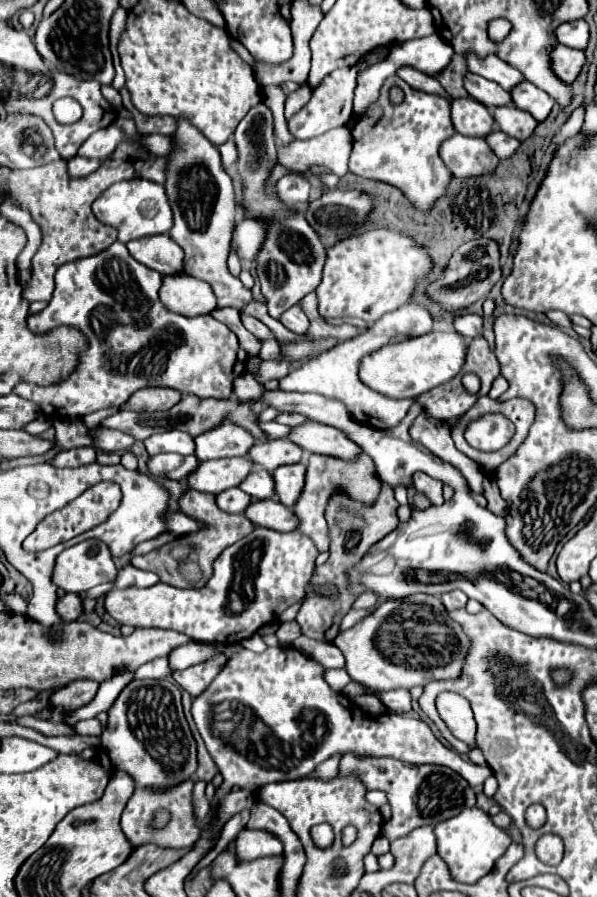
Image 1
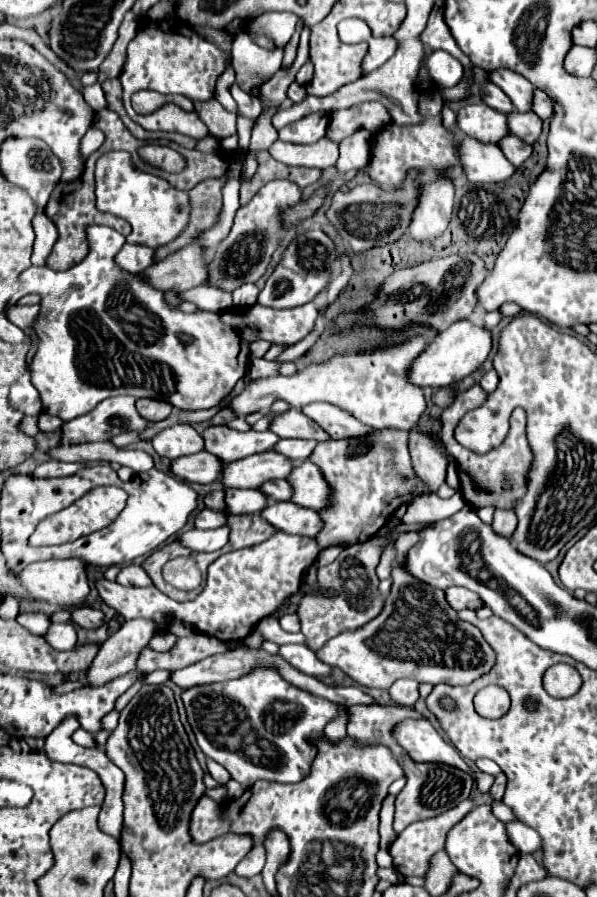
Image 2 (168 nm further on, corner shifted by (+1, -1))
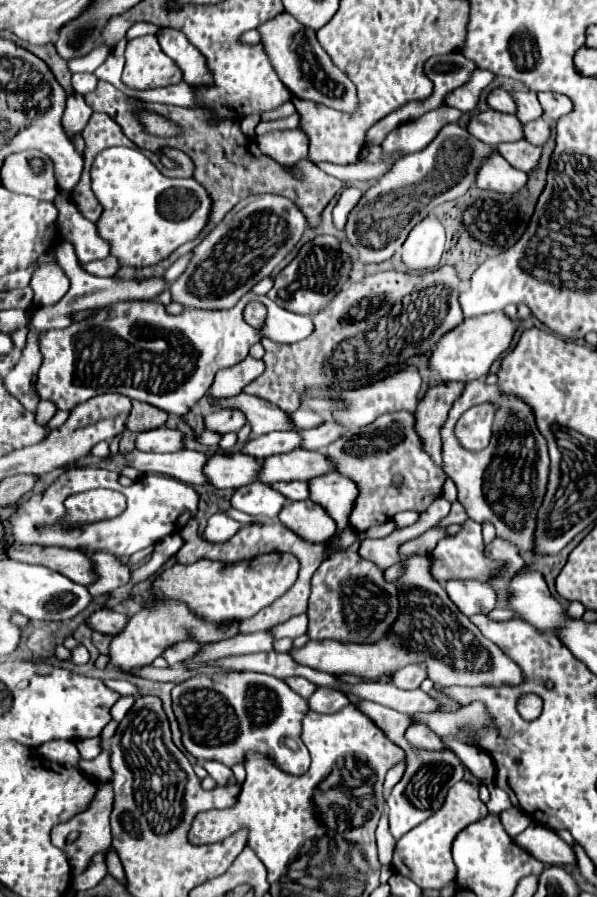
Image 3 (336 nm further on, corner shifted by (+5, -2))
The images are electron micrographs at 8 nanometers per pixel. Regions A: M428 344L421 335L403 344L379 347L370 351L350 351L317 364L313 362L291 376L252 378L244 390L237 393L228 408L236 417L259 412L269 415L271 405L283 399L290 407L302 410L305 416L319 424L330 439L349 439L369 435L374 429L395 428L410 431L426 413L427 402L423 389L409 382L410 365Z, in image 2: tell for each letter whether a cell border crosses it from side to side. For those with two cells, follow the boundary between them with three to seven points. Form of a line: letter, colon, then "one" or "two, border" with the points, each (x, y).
A: two, border (301, 409), (306, 404), (314, 401), (332, 403), (373, 429)

